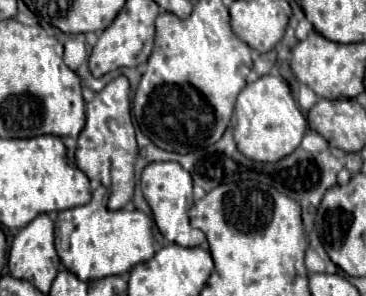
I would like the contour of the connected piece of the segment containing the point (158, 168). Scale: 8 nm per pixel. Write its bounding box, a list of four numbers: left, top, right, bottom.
[141,161,205,247]

